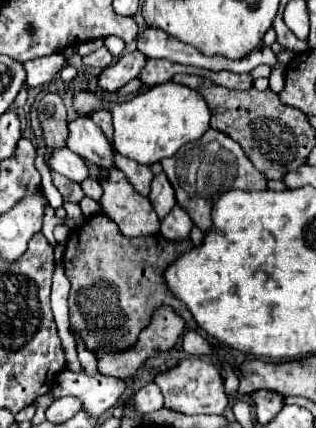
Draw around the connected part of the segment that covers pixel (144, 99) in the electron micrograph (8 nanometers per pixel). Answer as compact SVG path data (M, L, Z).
M164 82L152 88L144 88L138 96L122 104L104 104L90 92L80 92L74 96L74 108L82 116L92 114L98 106L112 112L116 150L122 156L148 166L174 156L182 144L198 140L210 128L210 108L206 106L200 92L184 88L176 82Z

